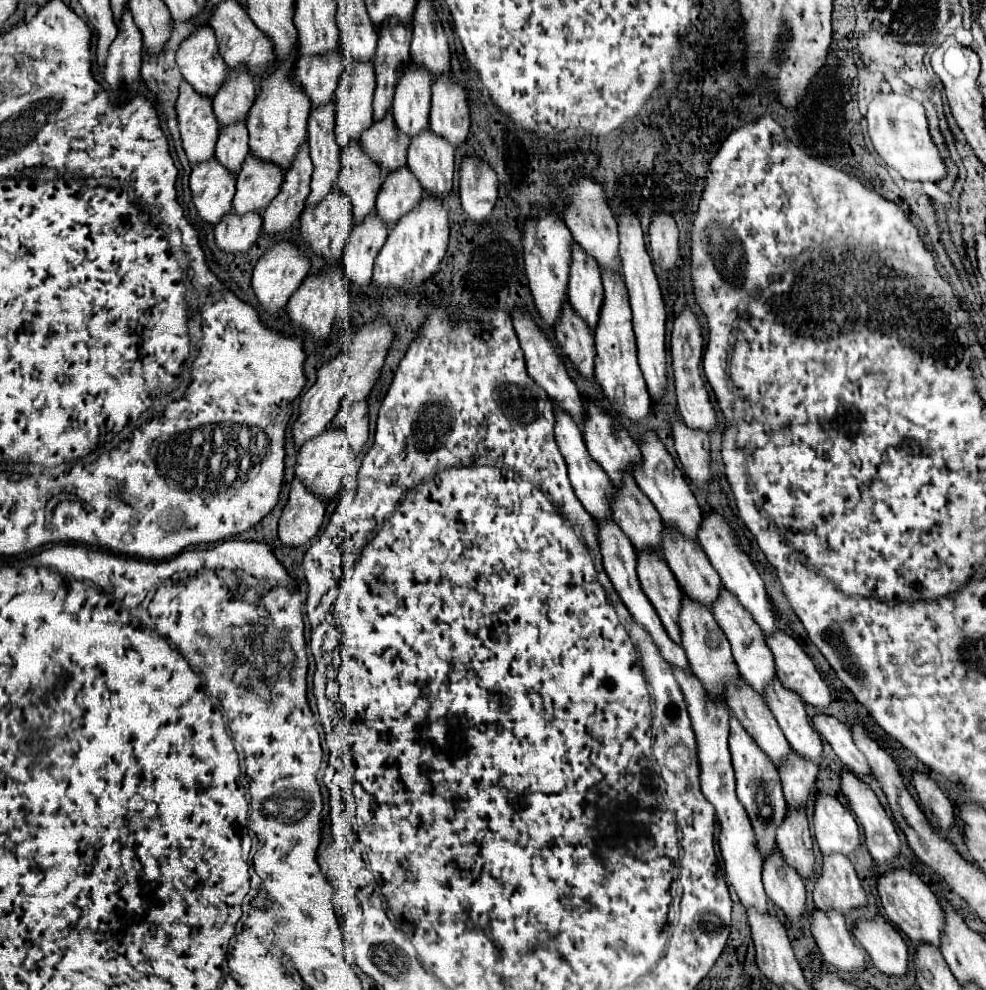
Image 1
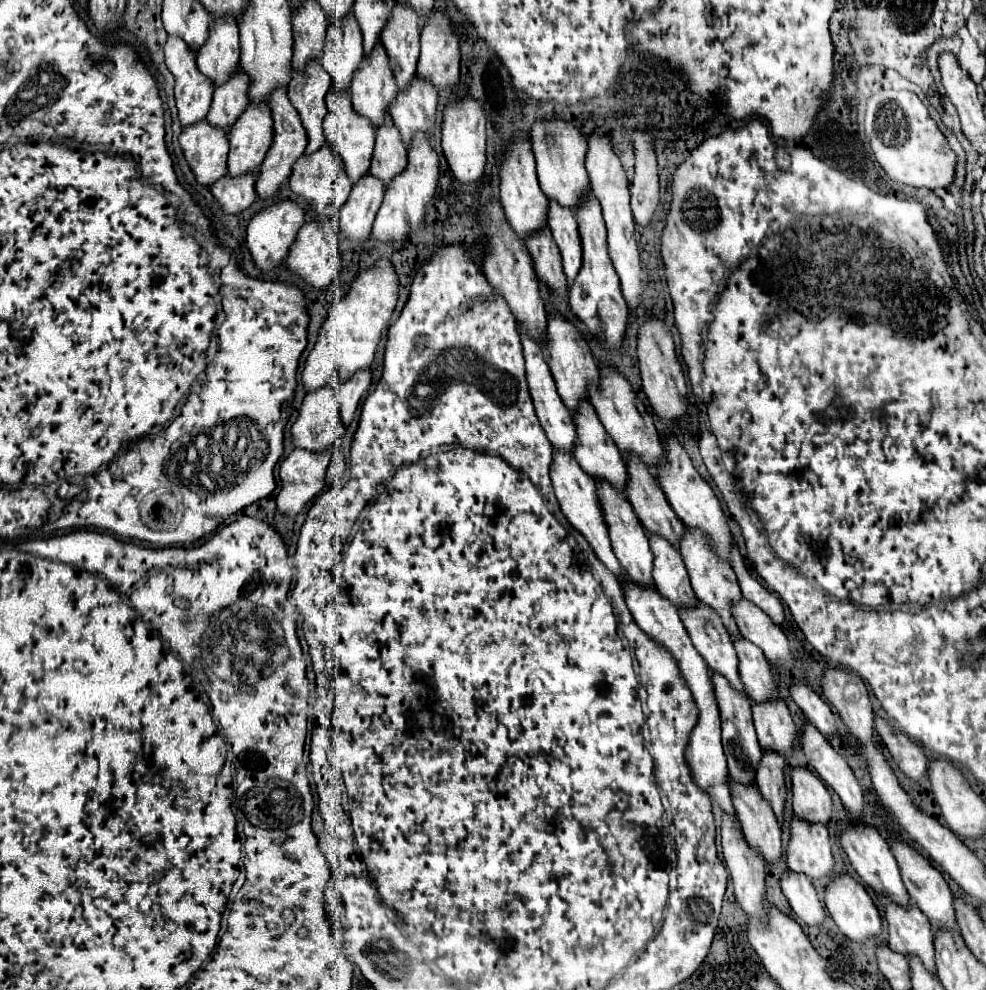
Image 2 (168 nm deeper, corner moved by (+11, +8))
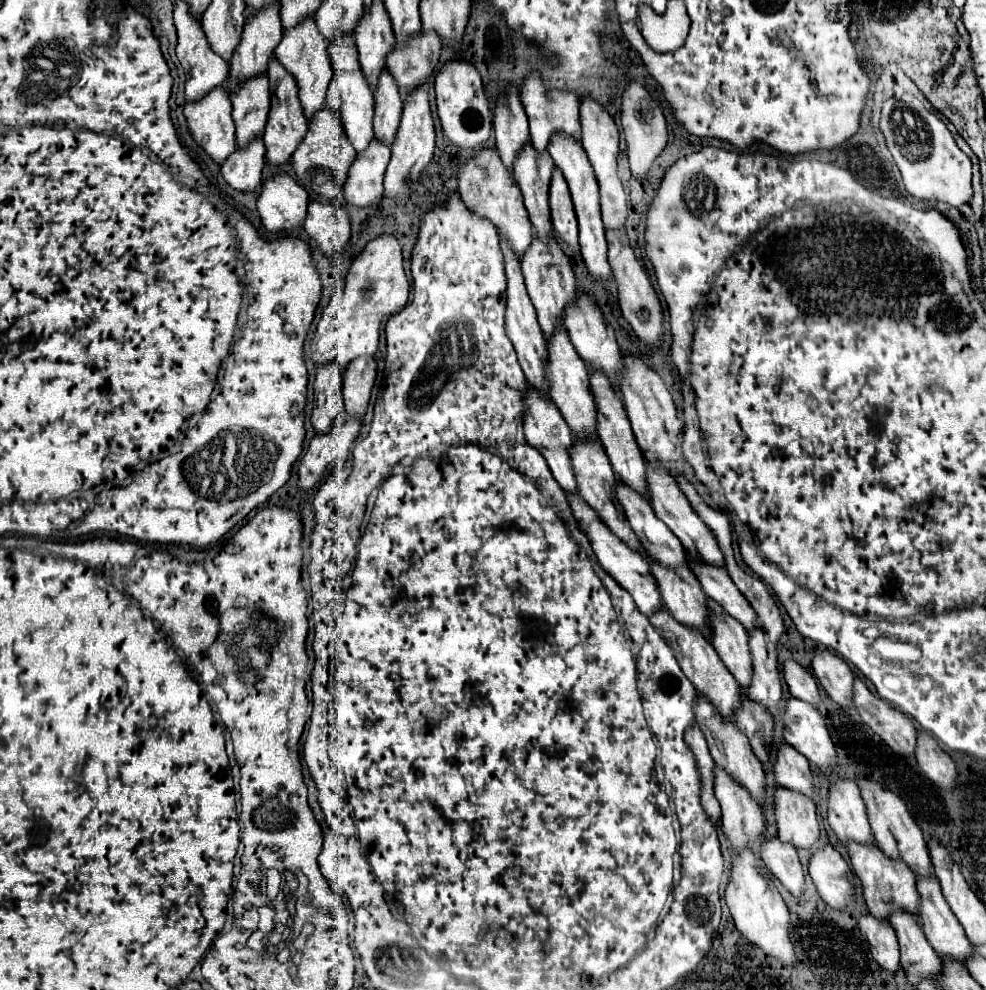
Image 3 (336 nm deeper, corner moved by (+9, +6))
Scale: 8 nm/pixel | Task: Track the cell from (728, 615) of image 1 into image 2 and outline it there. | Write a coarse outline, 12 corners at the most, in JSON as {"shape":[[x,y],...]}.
{"shape":[[686,530],[680,554],[696,598],[742,634],[732,608],[742,592],[732,566]]}

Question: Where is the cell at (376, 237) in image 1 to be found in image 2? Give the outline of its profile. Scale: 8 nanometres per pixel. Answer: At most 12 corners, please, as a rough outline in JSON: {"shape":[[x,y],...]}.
{"shape":[[360,178],[340,210],[340,234],[368,240],[382,182]]}

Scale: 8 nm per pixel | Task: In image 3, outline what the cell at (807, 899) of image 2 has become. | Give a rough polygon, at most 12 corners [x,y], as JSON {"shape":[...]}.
{"shape":[[762,842],[766,868],[796,896],[804,874],[792,844]]}

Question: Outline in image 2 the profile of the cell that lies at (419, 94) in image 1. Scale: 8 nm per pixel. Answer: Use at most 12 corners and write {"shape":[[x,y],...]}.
{"shape":[[394,6],[382,44],[398,90],[416,76],[420,22]]}

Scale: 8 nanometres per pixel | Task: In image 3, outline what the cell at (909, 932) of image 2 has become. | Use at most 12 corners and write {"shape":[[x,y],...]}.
{"shape":[[850,842],[866,906],[918,916],[916,876],[876,844]]}

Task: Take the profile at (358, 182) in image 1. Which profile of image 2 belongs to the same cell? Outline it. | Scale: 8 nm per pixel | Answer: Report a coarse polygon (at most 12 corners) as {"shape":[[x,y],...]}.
{"shape":[[326,96],[326,144],[358,182],[370,170],[376,132],[350,96]]}

